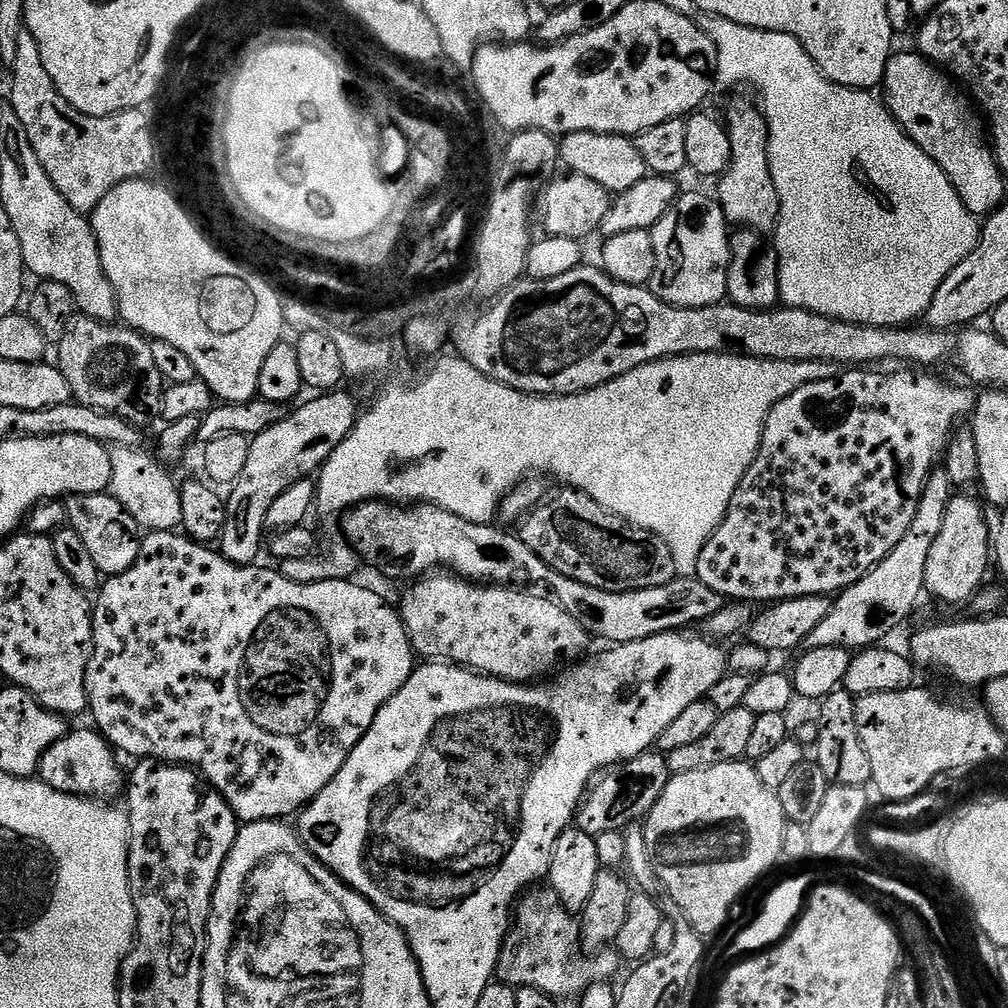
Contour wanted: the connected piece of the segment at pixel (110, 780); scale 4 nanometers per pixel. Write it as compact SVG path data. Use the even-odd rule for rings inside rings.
M91 727L81 732L69 731L62 737L40 760L39 779L43 780L54 790L69 792L71 796L85 798L112 798L108 796L121 795L126 784L126 776L120 773L117 753L111 744ZM121 787L121 788L120 788Z

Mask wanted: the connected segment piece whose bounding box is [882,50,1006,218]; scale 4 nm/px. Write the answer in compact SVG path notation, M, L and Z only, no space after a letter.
M897 51L888 59L882 85L883 103L890 115L900 123L904 133L927 156L934 158L934 162L938 162L938 166L946 174L946 178L950 178L958 198L962 198L966 210L970 210L977 218L987 218L1005 203L1004 184L1006 184L1006 180L1000 175L1000 167L996 161L996 154L992 151L989 137L986 135L985 125L982 123L977 109L970 103L969 97L952 80L931 60L924 59L919 51L911 51Z

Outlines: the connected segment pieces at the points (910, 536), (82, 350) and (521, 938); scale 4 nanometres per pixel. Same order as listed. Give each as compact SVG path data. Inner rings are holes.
M943 470L933 471L928 479L928 487L925 488L922 498L918 502L918 514L914 514L914 522L910 522L910 530L886 558L866 578L858 578L854 586L850 586L833 601L830 614L817 628L804 639L803 647L807 650L822 650L826 646L835 648L847 648L849 650L863 650L874 648L885 643L887 636L891 632L896 632L912 616L912 611L916 608L916 603L920 600L920 595L925 595L926 589L924 579L926 578L926 558L930 558L930 546L934 546L934 538L942 530L942 522L946 519L946 506L952 501L954 489L950 478Z
M73 314L70 322L66 322L66 334L62 334L58 351L58 367L69 383L71 399L75 403L90 406L99 412L109 412L137 426L145 426L151 422L152 416L160 416L160 403L164 401L166 385L154 363L151 343L137 329L116 322L95 320L83 314Z
M551 886L533 887L515 909L496 963L495 979L515 989L533 988L557 998L579 997L589 985L611 981L611 976L622 966L620 956L612 950L601 951L595 958L589 959L592 960L589 964L583 964L576 957L576 951L579 953L581 948L577 917L568 912L562 898L558 898Z

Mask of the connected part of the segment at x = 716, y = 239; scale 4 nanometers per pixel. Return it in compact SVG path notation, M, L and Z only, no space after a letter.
M688 192L650 229L654 246L654 270L650 287L662 302L679 308L719 304L728 294L730 225L711 195Z

